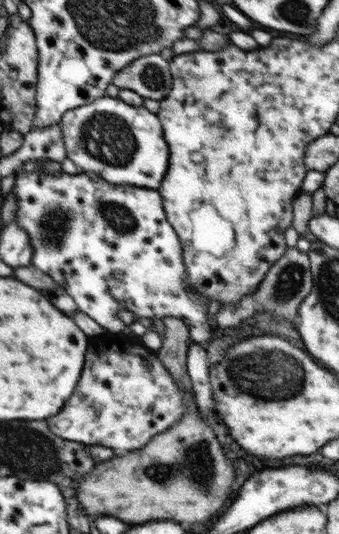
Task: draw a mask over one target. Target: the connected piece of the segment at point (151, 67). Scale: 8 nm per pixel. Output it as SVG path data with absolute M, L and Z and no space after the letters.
M145 54L133 60L129 66L125 66L113 76L113 82L120 89L131 90L143 99L163 101L168 95L173 84L173 77L170 73L170 66L166 59L158 54Z

